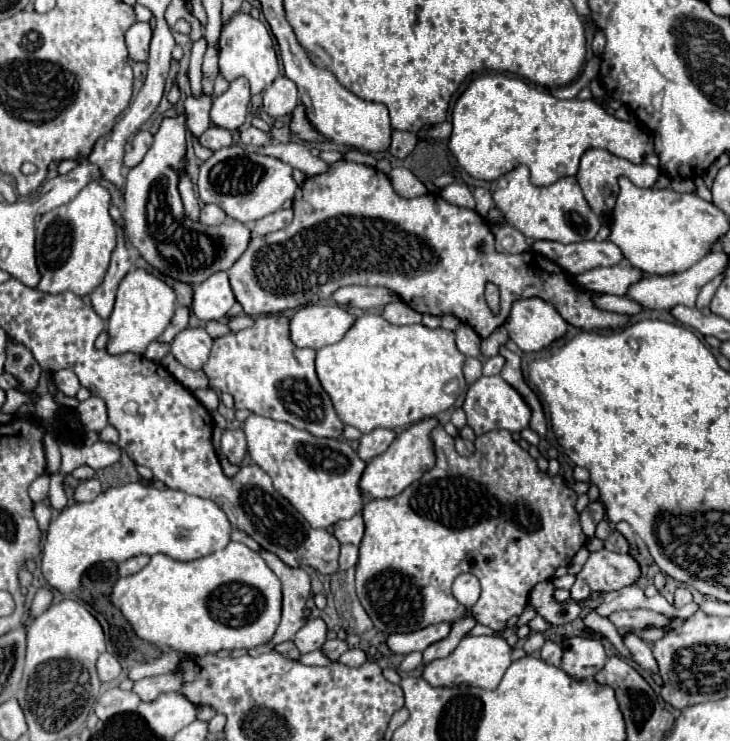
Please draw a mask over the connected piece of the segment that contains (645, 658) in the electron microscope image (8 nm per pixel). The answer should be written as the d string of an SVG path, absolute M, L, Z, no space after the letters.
M629 636L629 640L623 640L623 642L625 642L625 646L629 648L629 652L633 654L633 660L635 660L643 670L647 670L647 672L651 672L651 674L657 674L657 672L659 672L657 660L653 658L649 644L645 644L639 636Z

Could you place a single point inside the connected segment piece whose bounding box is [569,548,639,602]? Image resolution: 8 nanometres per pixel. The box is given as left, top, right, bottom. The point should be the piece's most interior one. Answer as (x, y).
(605, 571)

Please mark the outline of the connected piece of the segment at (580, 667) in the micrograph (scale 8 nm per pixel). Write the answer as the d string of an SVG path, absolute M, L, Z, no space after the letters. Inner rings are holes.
M573 636L563 642L563 662L561 670L575 680L593 678L607 660L601 640L589 636Z

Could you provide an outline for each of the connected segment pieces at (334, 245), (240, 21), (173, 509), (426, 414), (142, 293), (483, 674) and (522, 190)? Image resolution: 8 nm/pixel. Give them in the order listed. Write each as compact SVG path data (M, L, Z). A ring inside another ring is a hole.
M341 160L333 164L329 172L311 176L297 188L293 210L295 218L289 226L267 236L253 236L249 248L227 272L235 300L243 306L247 316L299 308L305 306L307 300L315 302L317 298L329 298L337 288L357 284L385 286L419 314L453 314L483 338L507 320L513 300L529 296L541 296L555 304L557 312L561 312L561 316L575 328L619 328L627 322L627 316L595 308L591 300L593 292L577 292L573 282L567 280L565 270L557 268L551 260L537 256L537 252L529 250L517 256L497 252L489 222L477 212L447 204L439 194L405 200L395 194L389 178L377 168ZM477 244L485 244L485 250L477 250ZM487 282L495 282L501 290L501 308L497 314L489 310L483 296Z
M237 12L229 20L229 24L223 26L221 38L219 38L219 72L227 82L233 82L239 76L247 78L251 86L251 94L263 92L279 76L279 62L273 48L273 40L267 26L261 20L255 20L249 14Z
M141 482L109 488L97 500L67 506L47 530L41 572L51 588L71 594L81 586L83 572L105 560L125 562L129 556L165 552L175 560L197 560L201 556L223 550L229 544L231 524L225 512L213 502L181 490L157 490Z
M361 314L341 342L317 350L315 372L343 424L349 424L363 434L375 428L399 428L415 424L451 408L467 388L463 378L465 356L457 350L453 336L455 334L445 328L429 330L423 324L393 326L379 314Z
M131 270L117 288L117 300L107 320L107 352L109 354L143 354L145 348L161 336L175 312L175 292L159 278L145 270Z
M465 636L453 654L427 664L423 670L423 678L431 686L453 688L459 684L469 684L469 686L479 686L485 690L495 690L499 686L505 670L511 666L511 652L513 652L513 648L503 638L497 638L497 636Z
M517 166L491 182L491 194L505 220L521 230L529 240L555 240L561 244L571 244L593 240L601 228L601 216L591 210L583 198L577 178L573 176L561 178L555 184L541 188L529 180L529 168Z

